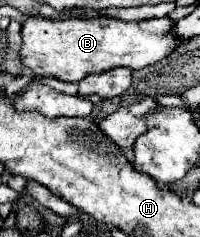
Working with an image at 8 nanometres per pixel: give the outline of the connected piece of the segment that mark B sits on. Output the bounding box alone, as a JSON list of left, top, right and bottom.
[21,18,179,82]

